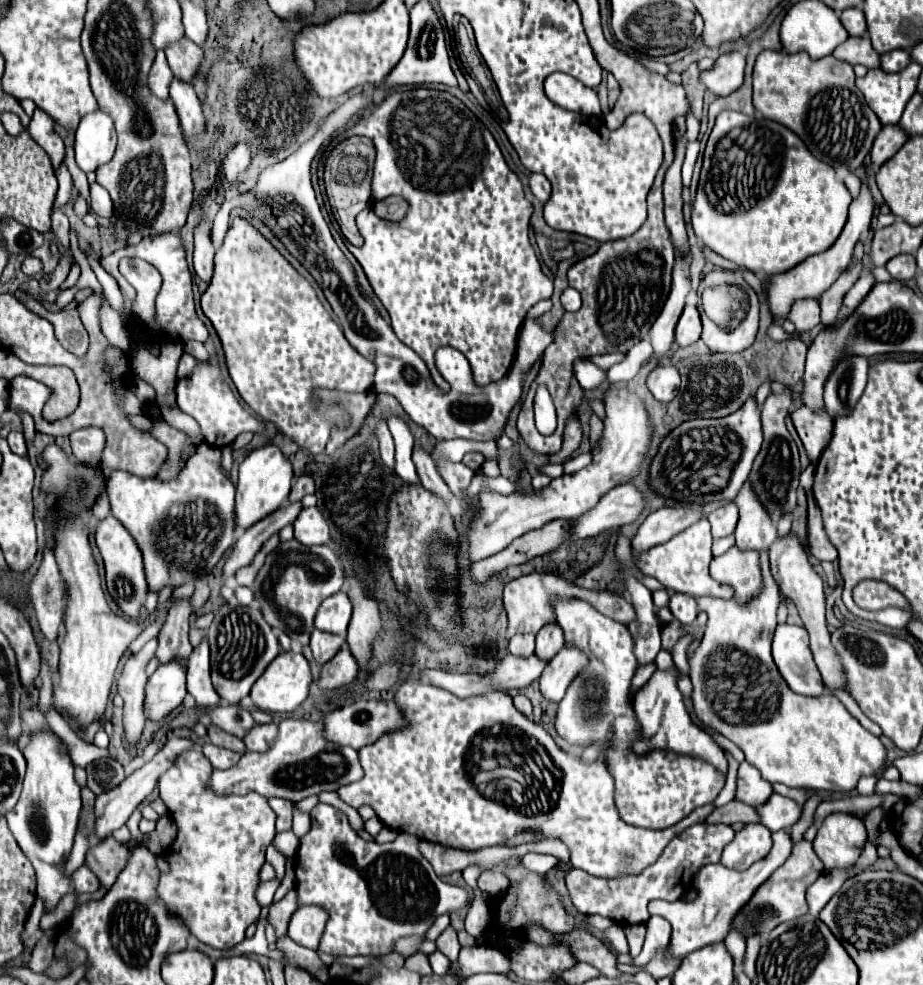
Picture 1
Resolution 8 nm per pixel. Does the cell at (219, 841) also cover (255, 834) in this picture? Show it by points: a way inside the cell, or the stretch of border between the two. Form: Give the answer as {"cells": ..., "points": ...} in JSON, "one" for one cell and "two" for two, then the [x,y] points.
{"cells":"one","points":[[236,826],[239,820]]}

